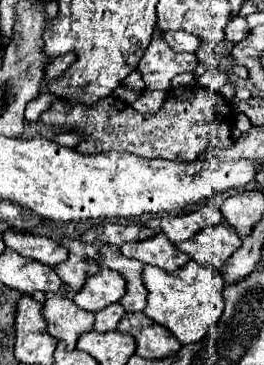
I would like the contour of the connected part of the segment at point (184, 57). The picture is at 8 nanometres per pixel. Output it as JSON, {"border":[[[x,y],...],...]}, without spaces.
{"border":[[[156,28],[152,42],[144,52],[144,58],[138,64],[138,70],[142,72],[148,90],[168,90],[170,80],[176,74],[194,72],[196,66],[198,66],[196,54],[172,52],[168,44],[162,40],[162,32]]]}

